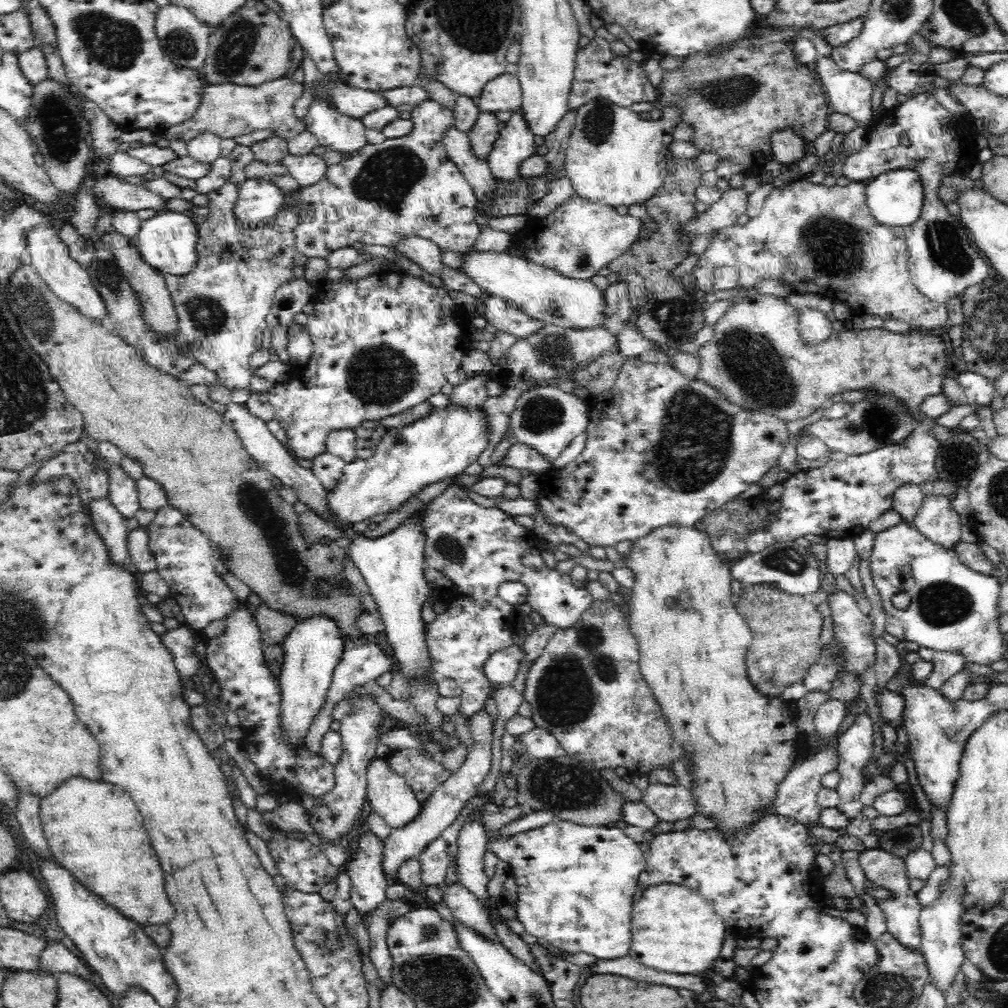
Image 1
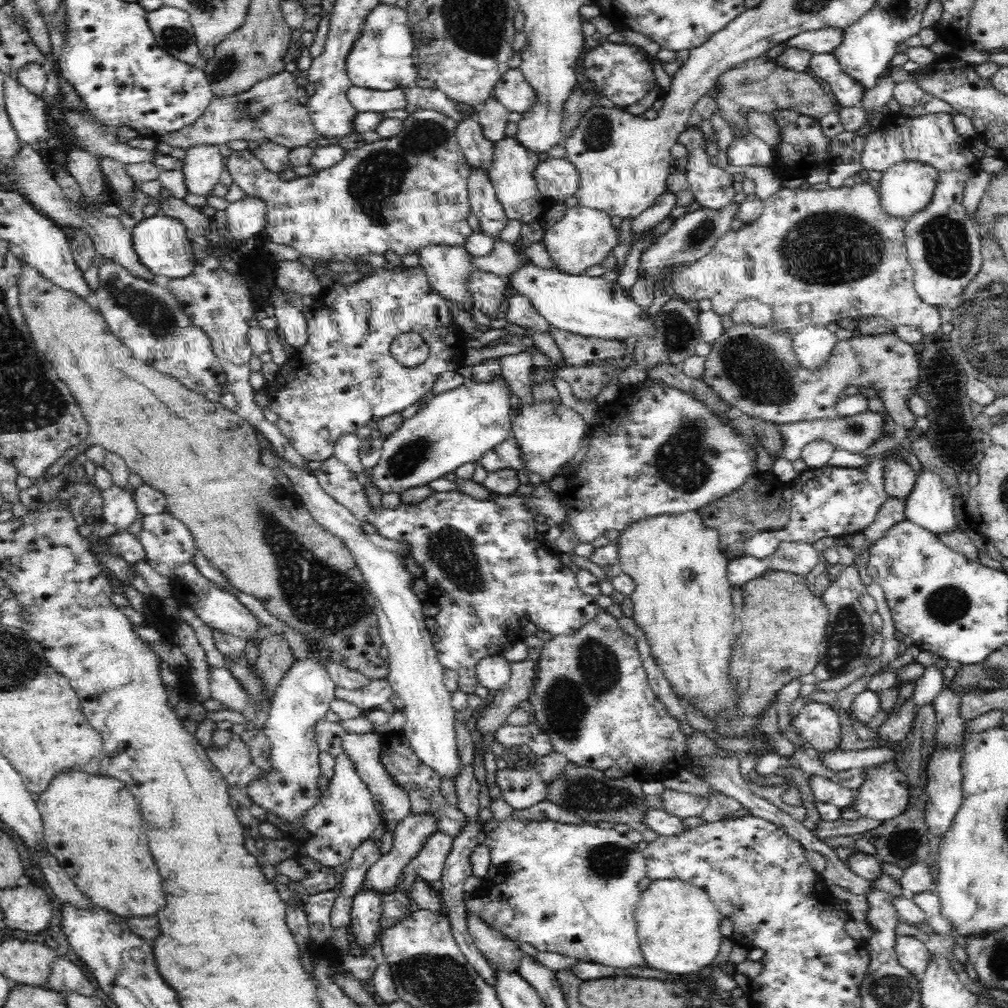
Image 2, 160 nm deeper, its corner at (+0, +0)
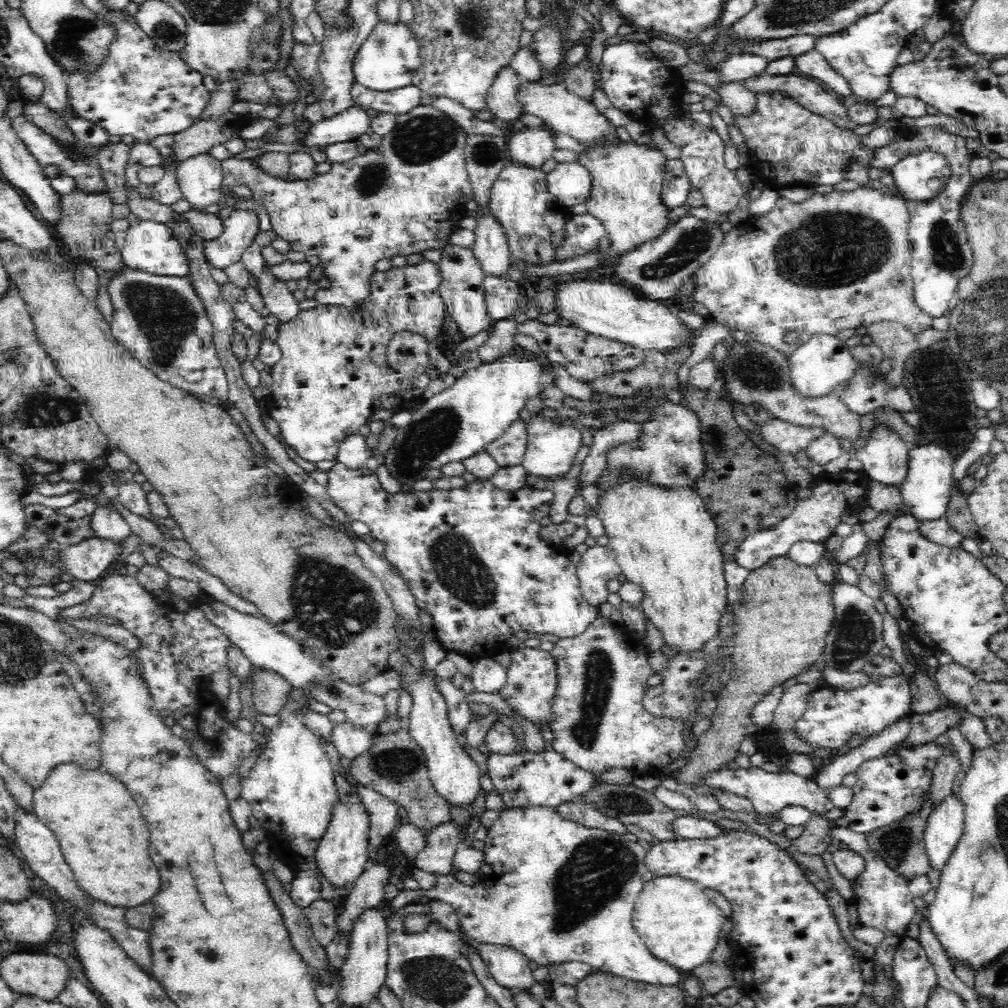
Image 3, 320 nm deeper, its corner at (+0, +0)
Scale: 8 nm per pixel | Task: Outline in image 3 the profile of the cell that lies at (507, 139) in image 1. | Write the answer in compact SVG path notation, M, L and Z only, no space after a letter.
M508 160L500 170L489 195L489 211L501 224L513 259L534 264L556 261L556 248L564 238L564 224L573 214L548 191L546 174L541 168L520 166Z

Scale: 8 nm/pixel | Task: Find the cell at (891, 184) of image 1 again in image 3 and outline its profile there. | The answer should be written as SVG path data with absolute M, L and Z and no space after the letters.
M923 150L900 159L892 166L890 171L895 180L895 186L892 189L896 197L902 198L904 202L924 202L936 198L936 195L941 190L944 190L948 178L950 178L950 163L948 163L948 159L942 153Z

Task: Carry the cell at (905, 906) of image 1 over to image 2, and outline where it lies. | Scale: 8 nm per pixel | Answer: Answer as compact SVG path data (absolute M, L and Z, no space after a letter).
M906 934L898 935L895 942L898 963L918 981L921 981L929 964L930 952L926 949L922 940Z

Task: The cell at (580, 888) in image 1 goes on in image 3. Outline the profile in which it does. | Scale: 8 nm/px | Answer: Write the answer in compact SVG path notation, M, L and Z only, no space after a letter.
M530 805L502 811L487 830L484 842L485 862L493 869L480 884L464 885L448 874L437 877L435 886L428 890L403 888L386 905L394 912L413 903L419 896L427 896L452 906L466 939L474 945L487 943L508 946L524 954L529 962L542 966L582 962L597 971L612 972L628 980L662 986L680 984L681 972L650 954L632 922L636 899L645 884L642 876L647 871L647 851L638 841L632 842L622 834L572 822L552 807Z

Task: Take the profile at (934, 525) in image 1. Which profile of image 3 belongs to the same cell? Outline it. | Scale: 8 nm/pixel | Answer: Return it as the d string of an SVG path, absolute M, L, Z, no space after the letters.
M924 443L909 449L909 468L902 482L901 494L904 505L919 522L936 522L947 516L951 498L953 465L955 460L950 451L940 444Z

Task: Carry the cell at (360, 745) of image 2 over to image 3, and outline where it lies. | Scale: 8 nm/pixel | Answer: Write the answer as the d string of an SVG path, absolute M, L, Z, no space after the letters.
M351 722L333 723L332 744L342 756L352 760L370 748L372 736L369 729Z

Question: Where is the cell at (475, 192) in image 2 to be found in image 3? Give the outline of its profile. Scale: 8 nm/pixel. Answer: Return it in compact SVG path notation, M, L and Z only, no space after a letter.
M486 206L484 214L480 214L477 225L473 230L475 241L470 248L476 260L483 268L485 276L507 276L507 270L511 264L510 247L508 246L503 228L491 215Z

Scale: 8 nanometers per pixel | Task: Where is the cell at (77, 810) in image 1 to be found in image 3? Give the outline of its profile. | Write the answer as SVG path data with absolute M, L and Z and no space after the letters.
M74 763L52 769L48 778L33 793L32 812L55 835L76 882L88 896L113 907L132 909L150 901L160 888L160 872L148 854L148 824L127 786L103 769L88 770Z

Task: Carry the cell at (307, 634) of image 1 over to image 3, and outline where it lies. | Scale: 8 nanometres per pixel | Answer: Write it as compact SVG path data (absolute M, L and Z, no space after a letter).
M310 685L292 689L288 700L284 702L284 706L278 712L281 723L275 729L268 730L270 738L268 738L261 755L258 755L256 764L243 780L239 794L239 797L244 798L250 805L252 816L259 820L260 826L264 827L264 830L267 830L266 841L269 854L274 858L282 859L282 862L293 870L290 896L299 907L310 906L314 900L321 898L322 886L314 852L316 852L316 846L320 844L325 827L328 826L332 804L340 796L334 780L334 763L328 758L319 738L302 723L302 712L309 709L312 701L316 701L311 697L310 690Z

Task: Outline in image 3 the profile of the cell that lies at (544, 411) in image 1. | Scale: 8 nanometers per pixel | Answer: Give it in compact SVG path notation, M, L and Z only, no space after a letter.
M532 414L529 421L524 420L524 426L528 431L528 448L525 450L522 466L529 475L538 477L558 477L566 475L573 467L574 459L582 444L580 429L570 423L564 423L558 416L556 421L545 419L542 415Z

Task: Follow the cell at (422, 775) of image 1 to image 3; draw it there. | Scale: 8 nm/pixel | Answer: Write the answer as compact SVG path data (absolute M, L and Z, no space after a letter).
M388 715L380 724L369 729L372 736L370 748L351 760L350 774L361 784L396 801L407 810L408 822L429 832L439 824L452 821L449 804L438 794L429 779L424 751L410 737L408 717Z

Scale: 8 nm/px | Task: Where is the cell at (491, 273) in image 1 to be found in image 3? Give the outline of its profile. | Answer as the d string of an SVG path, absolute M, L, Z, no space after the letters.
M576 278L576 280L562 282L556 288L556 310L554 311L558 312L562 318L572 320L572 324L576 328L582 329L586 333L630 344L645 351L676 350L676 346L680 346L685 339L688 339L690 332L694 333L694 330L691 330L677 314L672 313L664 304L650 299L642 300L642 297L638 297L633 292L630 292L630 288L626 290L622 282L612 284L610 280L594 282L594 280L580 280L580 278Z

